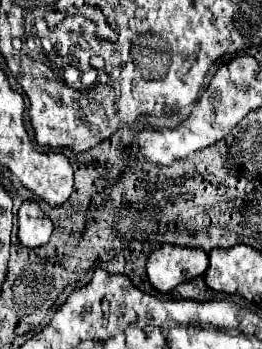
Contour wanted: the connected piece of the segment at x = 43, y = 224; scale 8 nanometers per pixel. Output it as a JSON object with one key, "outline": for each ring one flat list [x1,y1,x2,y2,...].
{"outline":[[25,201,19,209,19,241,25,247,41,247,49,241,53,233,53,223,49,215,39,207,37,201]]}

